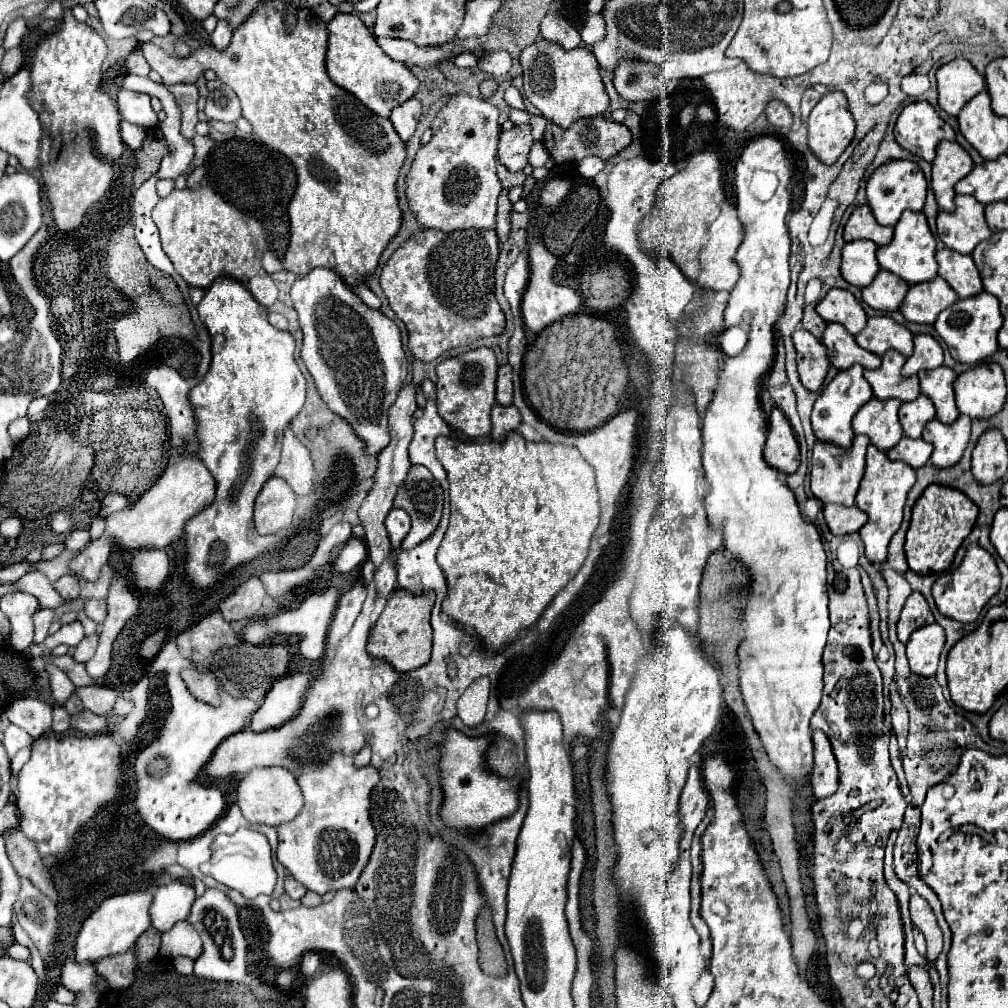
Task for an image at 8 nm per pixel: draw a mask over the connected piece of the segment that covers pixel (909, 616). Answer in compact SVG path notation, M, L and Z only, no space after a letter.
M912 593L906 603L904 609L900 613L900 621L898 621L898 637L902 643L906 643L910 639L910 635L922 627L922 625L930 625L934 623L934 615L924 599L922 593Z

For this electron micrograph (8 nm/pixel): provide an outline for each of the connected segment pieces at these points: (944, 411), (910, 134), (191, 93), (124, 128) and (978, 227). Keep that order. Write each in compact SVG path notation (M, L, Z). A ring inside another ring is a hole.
M936 367L932 371L920 371L920 391L930 397L936 405L936 417L942 423L952 423L958 419L960 411L954 399L954 379L956 373L948 367Z
M926 101L910 103L900 111L894 125L894 135L900 147L930 163L934 161L936 145L940 141L956 139L952 127L942 121L936 109Z
M170 85L168 91L174 95L180 113L182 113L182 133L186 139L194 137L194 125L198 123L198 109L196 109L196 101L198 101L198 87L196 85Z
M122 121L120 133L122 133L124 143L126 143L130 149L138 149L140 143L142 143L142 139L146 137L146 129L144 129L144 127L134 125L134 123L128 123L128 121Z
M968 195L954 197L956 209L952 213L938 213L938 237L948 249L954 249L962 255L970 255L974 247L988 239L992 231L984 219L984 205Z

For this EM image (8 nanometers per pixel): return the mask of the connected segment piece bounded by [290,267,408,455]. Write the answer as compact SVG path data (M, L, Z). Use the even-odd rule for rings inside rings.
M326 267L296 279L290 297L304 333L300 357L314 377L320 397L350 423L364 441L366 455L378 455L390 443L388 411L408 375L408 359L396 323L384 313L368 309L342 277Z

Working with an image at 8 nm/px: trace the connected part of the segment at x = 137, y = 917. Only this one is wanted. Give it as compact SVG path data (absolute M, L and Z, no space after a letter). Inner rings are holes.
M152 891L122 893L106 899L80 927L74 945L76 963L96 963L108 955L130 951L136 939L150 927L150 913L148 913L150 903L152 903Z

